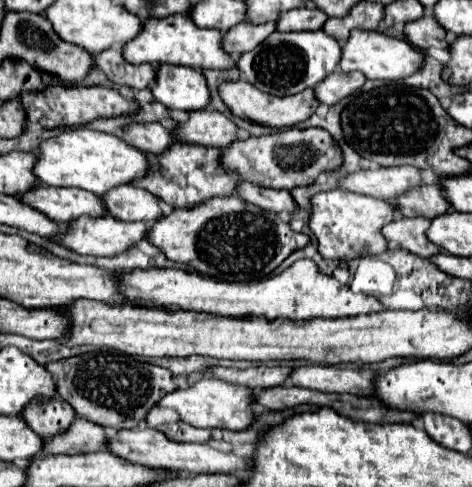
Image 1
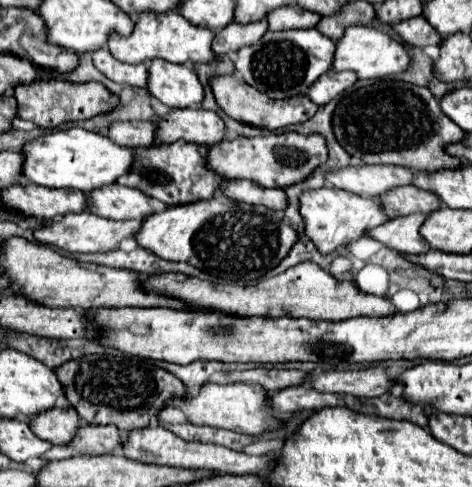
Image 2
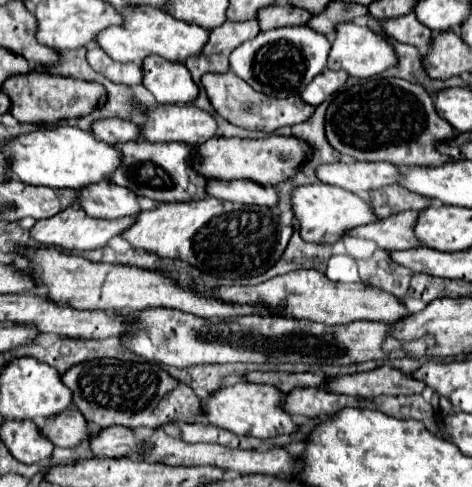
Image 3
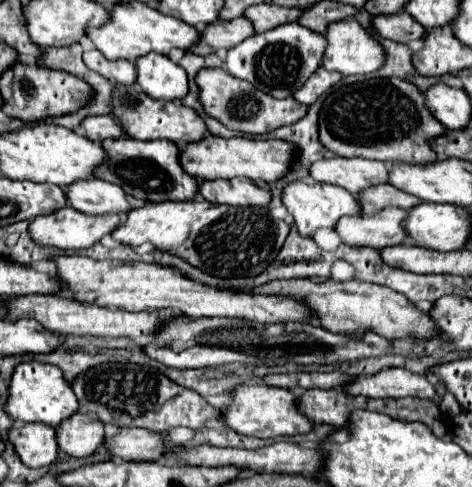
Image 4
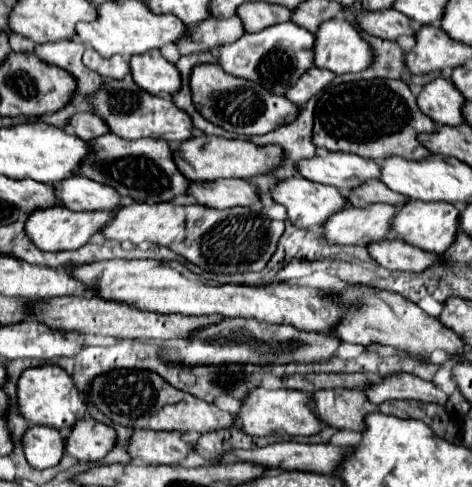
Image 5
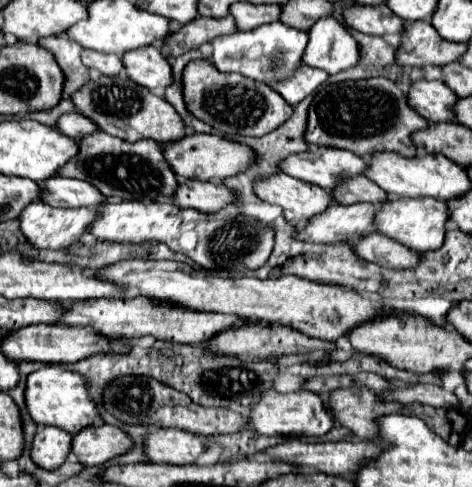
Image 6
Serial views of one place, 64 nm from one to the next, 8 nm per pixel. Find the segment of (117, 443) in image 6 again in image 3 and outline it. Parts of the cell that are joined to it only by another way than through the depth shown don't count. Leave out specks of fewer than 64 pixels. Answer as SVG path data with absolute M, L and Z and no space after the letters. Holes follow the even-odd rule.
M70 408L70 414L60 412L60 416L52 416L52 420L44 420L40 432L44 432L54 446L64 446L64 448L80 446L90 438L88 424L80 414L80 410L76 408Z

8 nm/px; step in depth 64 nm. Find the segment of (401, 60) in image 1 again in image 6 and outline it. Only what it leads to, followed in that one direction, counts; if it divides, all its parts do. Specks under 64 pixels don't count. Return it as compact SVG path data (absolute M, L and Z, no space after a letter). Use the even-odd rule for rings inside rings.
M328 16L310 28L310 42L304 52L304 62L322 68L328 74L354 68L360 60L360 44L350 36L348 26Z

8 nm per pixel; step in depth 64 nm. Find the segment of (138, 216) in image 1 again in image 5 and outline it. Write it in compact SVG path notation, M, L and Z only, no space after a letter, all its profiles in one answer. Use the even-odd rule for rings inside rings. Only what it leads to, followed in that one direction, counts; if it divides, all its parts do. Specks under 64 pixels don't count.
M74 176L56 184L56 196L60 206L78 212L92 210L116 210L120 208L120 194L108 184L96 184L84 176Z

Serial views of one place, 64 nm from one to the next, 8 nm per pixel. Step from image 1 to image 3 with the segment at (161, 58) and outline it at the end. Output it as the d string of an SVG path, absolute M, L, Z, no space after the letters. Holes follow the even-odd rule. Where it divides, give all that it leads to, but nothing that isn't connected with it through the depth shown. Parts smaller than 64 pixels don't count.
M126 8L122 10L126 22L124 26L110 26L100 32L98 46L118 62L134 62L140 64L146 56L162 56L170 62L186 62L192 56L202 56L202 48L208 42L208 30L200 26L192 26L184 20L176 20L170 12L158 8Z

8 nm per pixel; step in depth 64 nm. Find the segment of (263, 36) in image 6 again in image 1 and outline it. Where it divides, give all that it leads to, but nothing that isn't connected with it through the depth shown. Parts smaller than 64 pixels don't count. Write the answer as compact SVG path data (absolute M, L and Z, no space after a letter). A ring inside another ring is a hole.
M322 30L288 34L276 32L262 46L242 54L238 68L258 90L272 96L288 96L298 94L304 88L314 88L316 84L320 84L320 80L324 80L324 76L330 76L340 64L340 52L342 48L338 40Z

